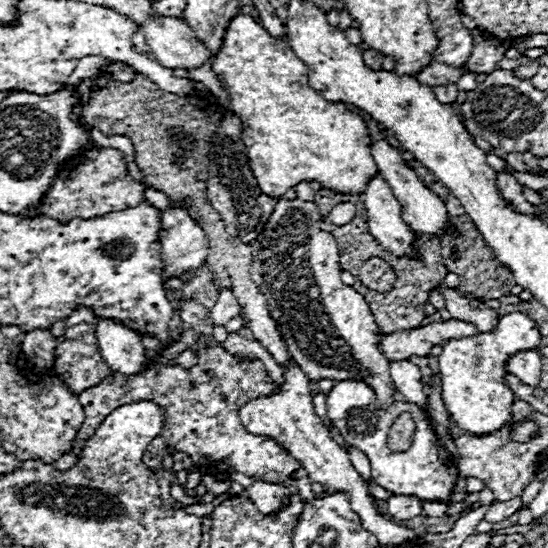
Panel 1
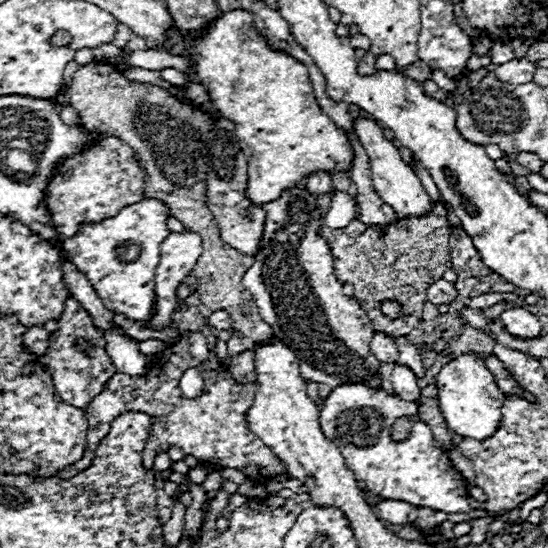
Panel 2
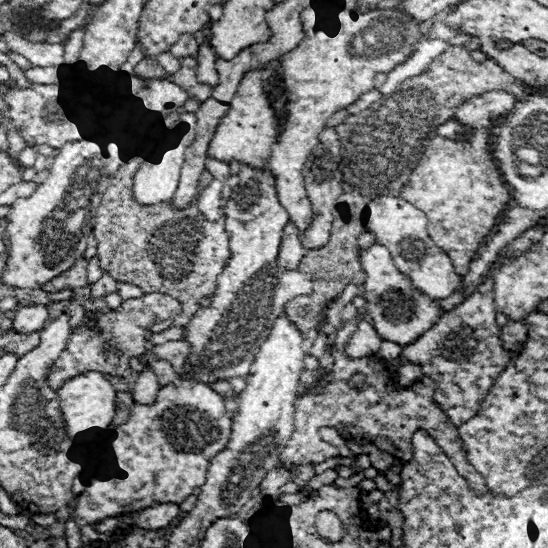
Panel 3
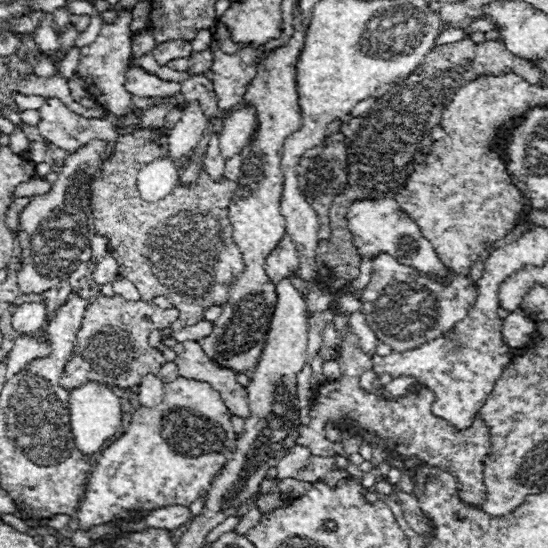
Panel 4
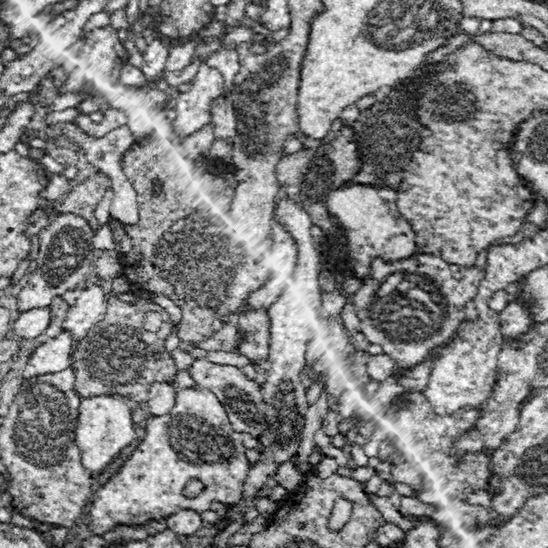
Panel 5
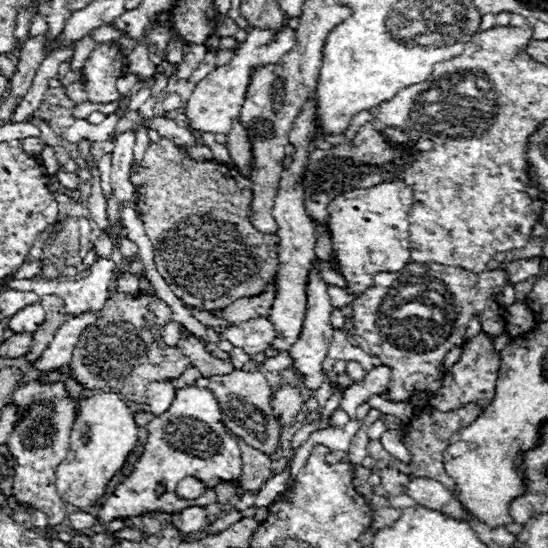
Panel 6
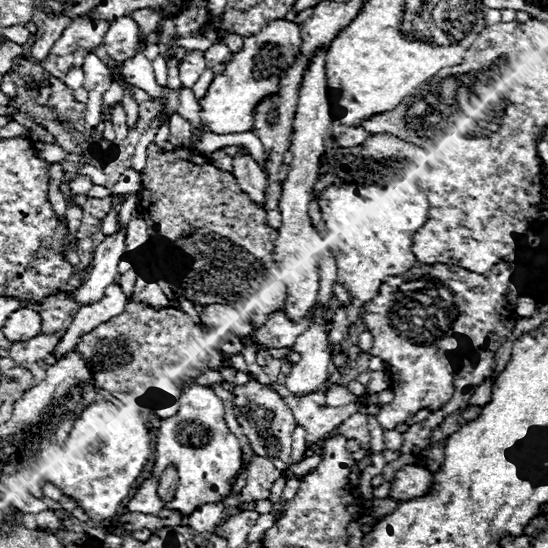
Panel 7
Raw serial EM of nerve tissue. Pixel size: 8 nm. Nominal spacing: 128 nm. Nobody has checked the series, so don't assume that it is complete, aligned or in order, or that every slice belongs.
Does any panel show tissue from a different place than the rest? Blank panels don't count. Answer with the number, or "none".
none

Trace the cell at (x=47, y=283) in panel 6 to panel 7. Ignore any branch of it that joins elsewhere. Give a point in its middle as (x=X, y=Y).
(x=106, y=257)

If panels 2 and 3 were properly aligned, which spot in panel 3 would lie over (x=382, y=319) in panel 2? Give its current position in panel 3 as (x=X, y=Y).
(x=165, y=319)

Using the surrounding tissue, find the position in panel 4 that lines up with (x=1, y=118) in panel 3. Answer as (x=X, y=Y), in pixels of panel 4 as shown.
(x=1, y=118)

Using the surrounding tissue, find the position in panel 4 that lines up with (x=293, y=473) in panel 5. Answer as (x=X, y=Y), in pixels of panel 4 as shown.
(x=289, y=468)

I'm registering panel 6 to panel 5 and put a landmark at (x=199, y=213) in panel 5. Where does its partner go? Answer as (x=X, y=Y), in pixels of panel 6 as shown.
(x=193, y=210)

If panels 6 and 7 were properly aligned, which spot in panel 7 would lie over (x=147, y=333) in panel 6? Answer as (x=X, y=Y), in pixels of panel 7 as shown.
(x=144, y=336)

